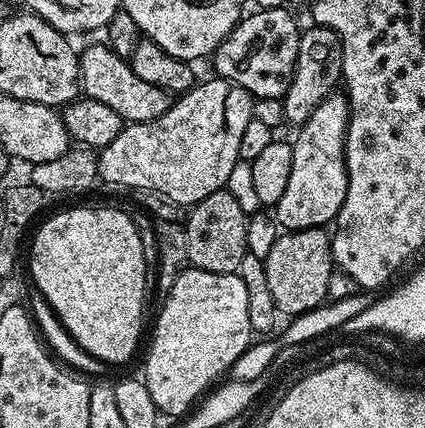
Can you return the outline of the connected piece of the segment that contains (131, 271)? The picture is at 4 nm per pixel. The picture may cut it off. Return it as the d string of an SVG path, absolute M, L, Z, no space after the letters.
M66 209L55 217L50 217L42 226L39 224L33 230L34 242L30 245L30 277L36 288L42 292L44 300L50 304L52 312L58 316L60 324L66 328L66 333L87 353L106 365L122 365L134 357L138 349L138 340L142 337L142 312L146 309L148 294L146 291L146 268L144 267L144 247L140 247L140 235L136 231L136 223L132 223L129 212L122 209Z

